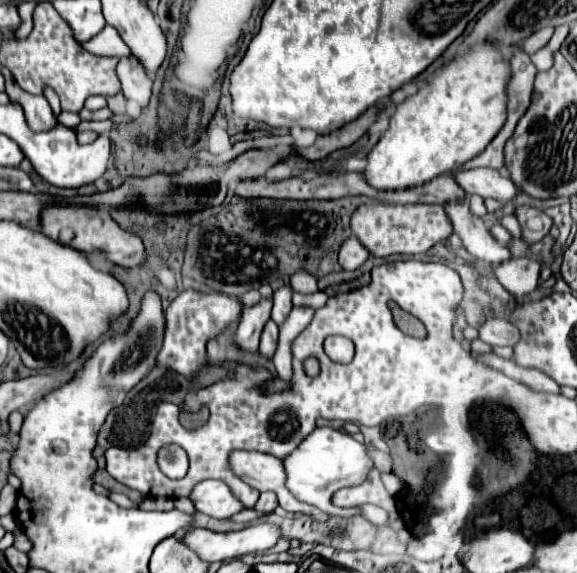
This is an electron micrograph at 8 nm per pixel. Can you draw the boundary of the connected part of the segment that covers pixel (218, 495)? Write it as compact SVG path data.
M216 479L198 481L190 491L190 499L198 513L210 515L214 519L228 519L230 515L242 511L240 501L232 495L226 483Z

